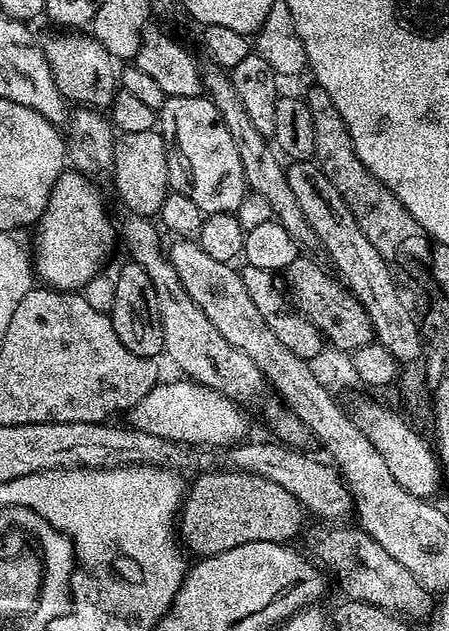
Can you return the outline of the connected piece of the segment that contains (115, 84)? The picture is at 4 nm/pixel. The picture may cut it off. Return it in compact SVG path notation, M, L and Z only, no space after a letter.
M57 32L46 42L40 43L41 51L49 62L51 74L61 93L70 103L83 108L92 108L102 112L108 111L113 103L113 95L119 89L119 62L99 44L96 38L85 32Z

